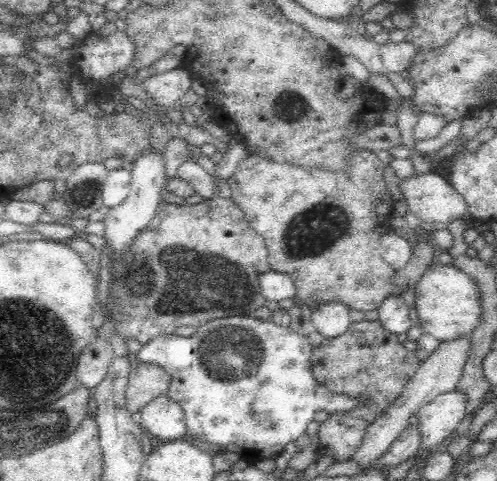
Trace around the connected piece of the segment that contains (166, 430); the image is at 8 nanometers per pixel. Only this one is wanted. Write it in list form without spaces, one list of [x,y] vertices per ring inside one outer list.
[[[167,395],[154,398],[141,412],[141,427],[156,442],[179,440],[187,435],[184,410]]]

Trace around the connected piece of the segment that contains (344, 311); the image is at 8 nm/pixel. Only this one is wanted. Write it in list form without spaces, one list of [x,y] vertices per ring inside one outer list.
[[[340,301],[327,302],[312,310],[311,322],[322,336],[337,337],[351,324],[348,312],[350,308]]]

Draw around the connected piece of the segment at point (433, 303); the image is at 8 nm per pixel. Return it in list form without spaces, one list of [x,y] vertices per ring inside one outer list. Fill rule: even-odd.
[[[433,262],[415,286],[415,308],[421,330],[439,340],[454,340],[464,334],[471,334],[480,324],[480,295],[472,275],[456,268],[453,264]]]

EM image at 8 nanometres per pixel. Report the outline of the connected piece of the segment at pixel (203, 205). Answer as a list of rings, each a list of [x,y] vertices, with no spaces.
[[[215,195],[212,200],[203,200],[198,204],[172,204],[164,199],[157,206],[154,218],[141,230],[134,242],[129,246],[129,252],[122,253],[116,260],[115,265],[109,270],[111,272],[111,281],[108,285],[109,297],[106,306],[109,310],[108,320],[114,326],[116,336],[121,336],[123,340],[138,340],[140,344],[146,344],[153,338],[162,335],[172,335],[176,328],[180,326],[193,326],[197,329],[208,321],[226,318],[227,316],[249,316],[254,317],[256,310],[266,304],[266,299],[260,290],[258,274],[270,270],[268,262],[267,248],[262,236],[260,236],[244,218],[244,211],[230,198],[226,199]]]

